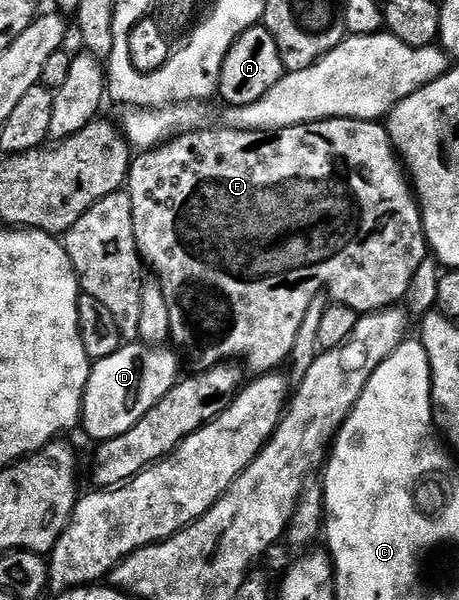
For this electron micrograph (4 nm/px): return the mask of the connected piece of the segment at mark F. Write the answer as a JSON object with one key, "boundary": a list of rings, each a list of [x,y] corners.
{"boundary":[[[329,118],[313,125],[289,126],[279,130],[238,130],[225,124],[189,130],[152,150],[141,151],[130,163],[130,177],[126,179],[124,190],[132,200],[132,224],[143,263],[149,269],[150,266],[154,269],[153,277],[166,291],[170,338],[175,347],[183,346],[190,350],[186,358],[194,365],[195,371],[207,370],[221,362],[242,360],[242,357],[246,357],[244,366],[249,373],[251,370],[251,375],[277,371],[281,367],[278,365],[281,362],[283,365],[289,359],[296,334],[318,292],[327,290],[335,303],[348,305],[357,310],[359,315],[384,310],[388,306],[399,305],[405,299],[412,284],[412,276],[416,276],[416,268],[420,268],[428,256],[422,208],[404,173],[394,143],[390,141],[390,131],[381,121]]]}

